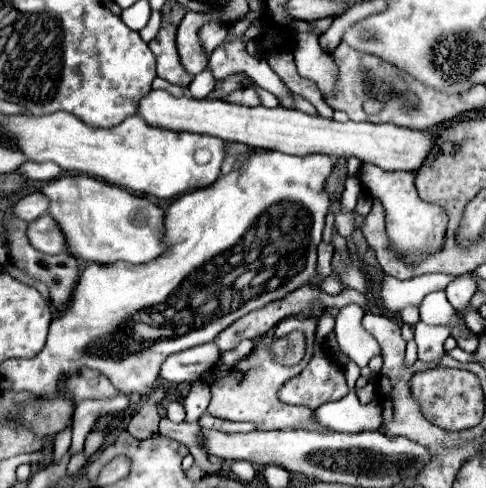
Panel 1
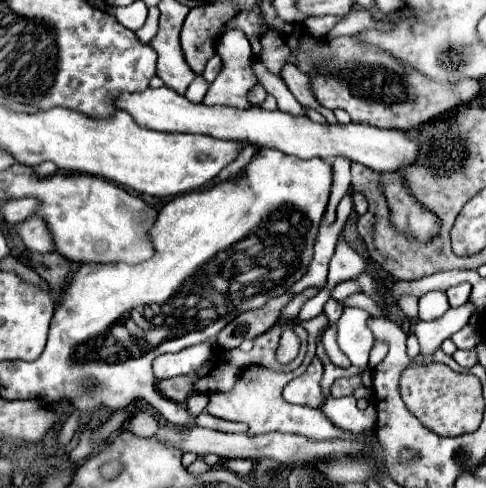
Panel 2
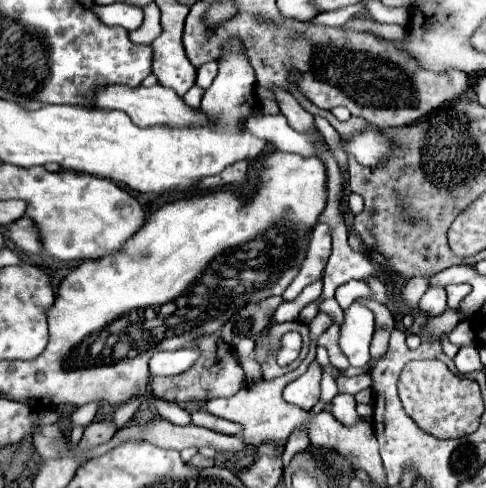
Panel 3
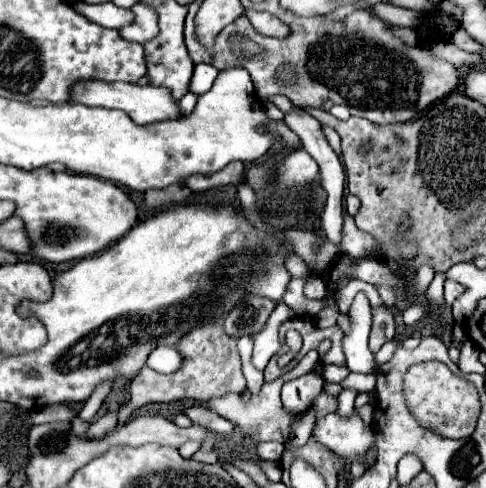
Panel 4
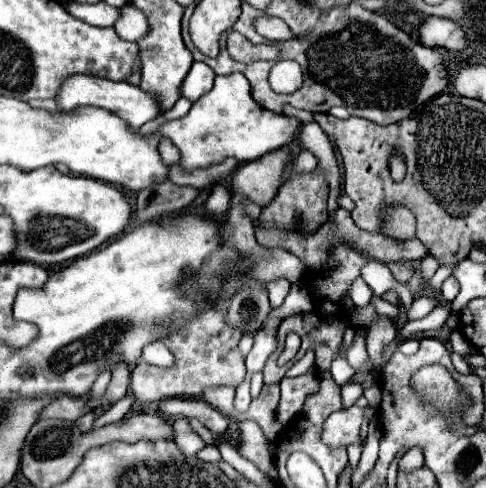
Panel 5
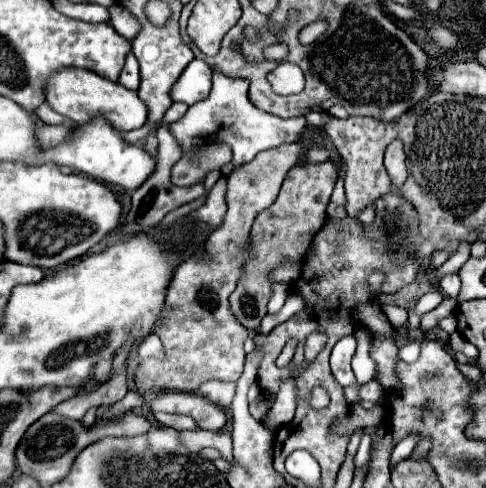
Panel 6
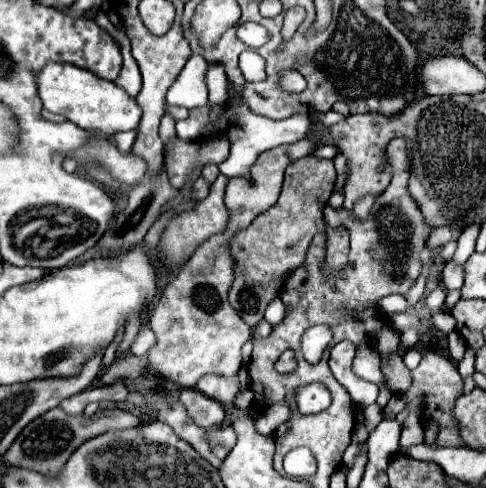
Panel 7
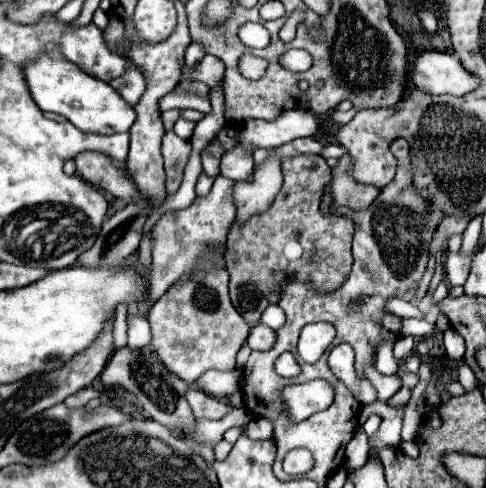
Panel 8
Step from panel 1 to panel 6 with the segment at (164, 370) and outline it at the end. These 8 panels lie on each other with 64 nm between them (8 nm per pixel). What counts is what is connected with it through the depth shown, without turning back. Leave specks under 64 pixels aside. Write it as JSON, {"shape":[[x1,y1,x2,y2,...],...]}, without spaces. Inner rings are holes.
{"shape":[[148,334,148,336,142,338,140,344,136,346,136,354,138,354,140,360,150,358,150,356,154,356,154,358,162,358,162,356,164,356,164,350,162,350,162,342,160,342,160,338,158,338,156,334]]}

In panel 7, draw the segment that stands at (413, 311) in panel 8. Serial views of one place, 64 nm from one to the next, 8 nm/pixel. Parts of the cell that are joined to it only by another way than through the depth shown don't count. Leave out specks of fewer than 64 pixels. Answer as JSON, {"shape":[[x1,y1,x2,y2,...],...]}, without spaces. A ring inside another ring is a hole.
{"shape":[[397,294,382,298,378,303,378,307,385,314,406,312,409,309,409,306,403,297]]}

